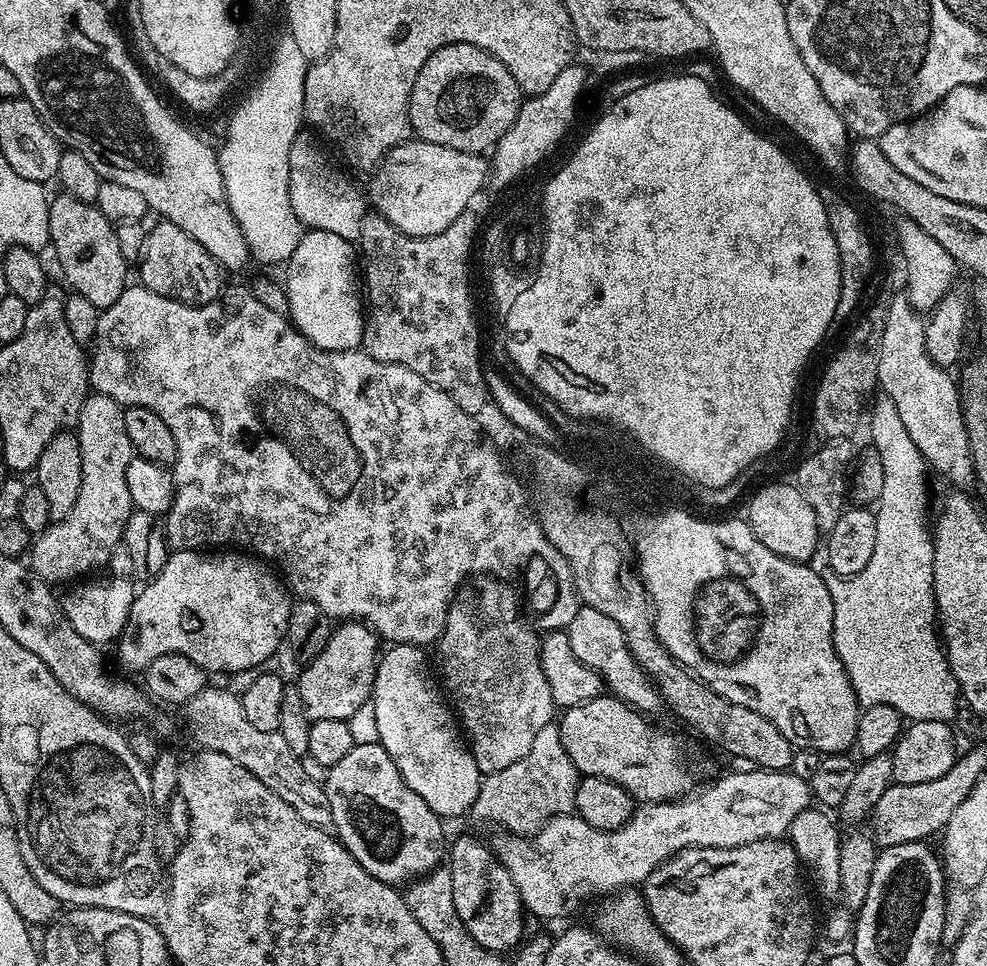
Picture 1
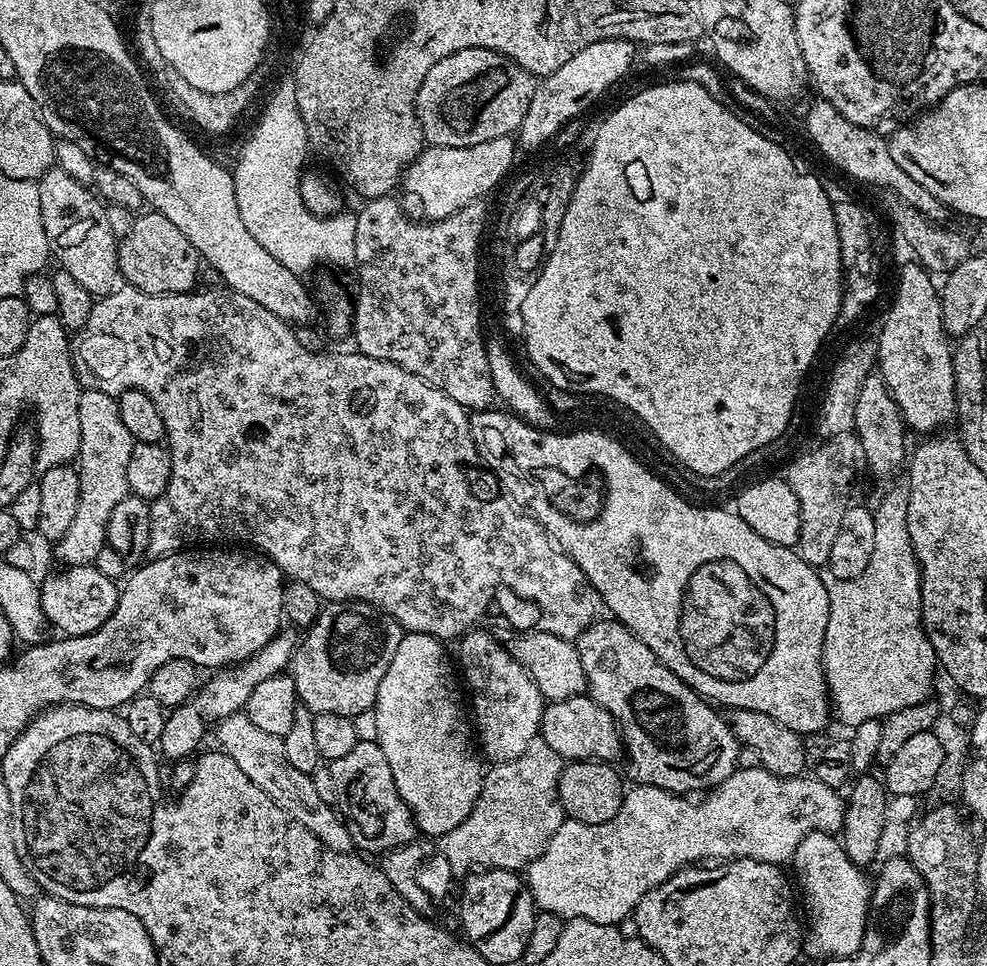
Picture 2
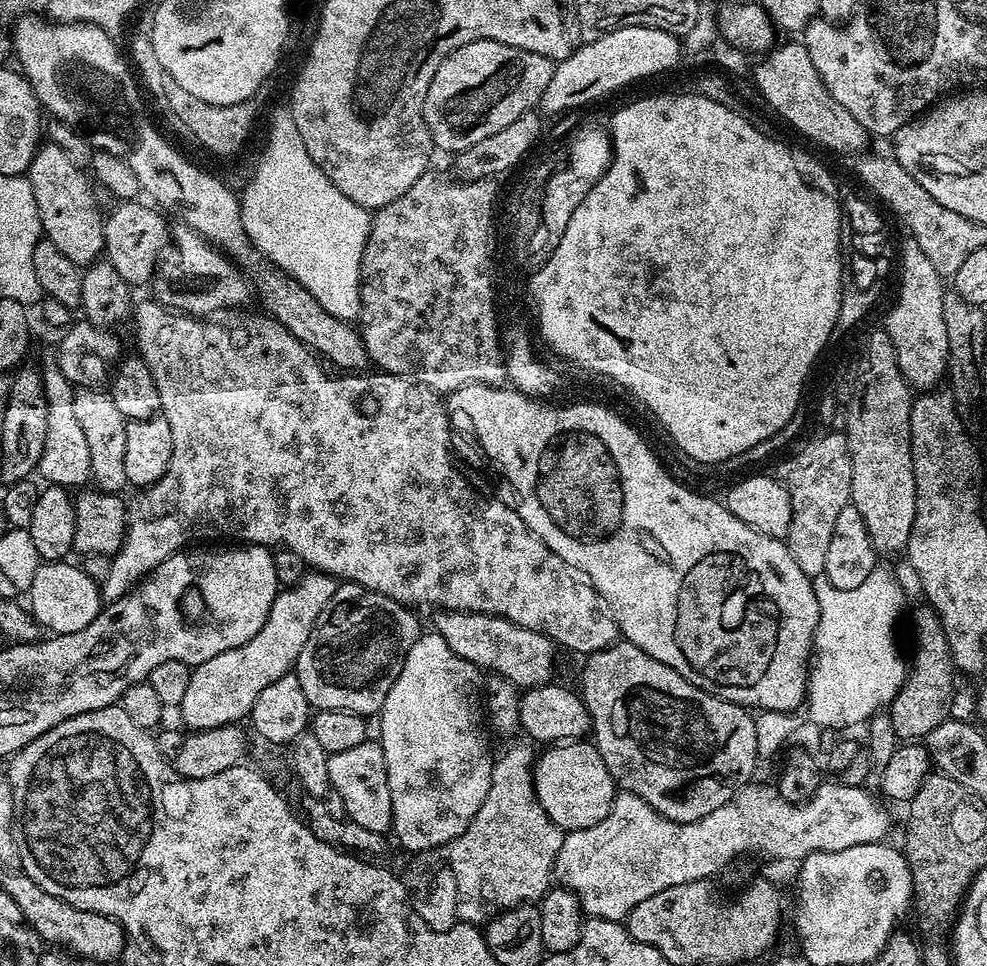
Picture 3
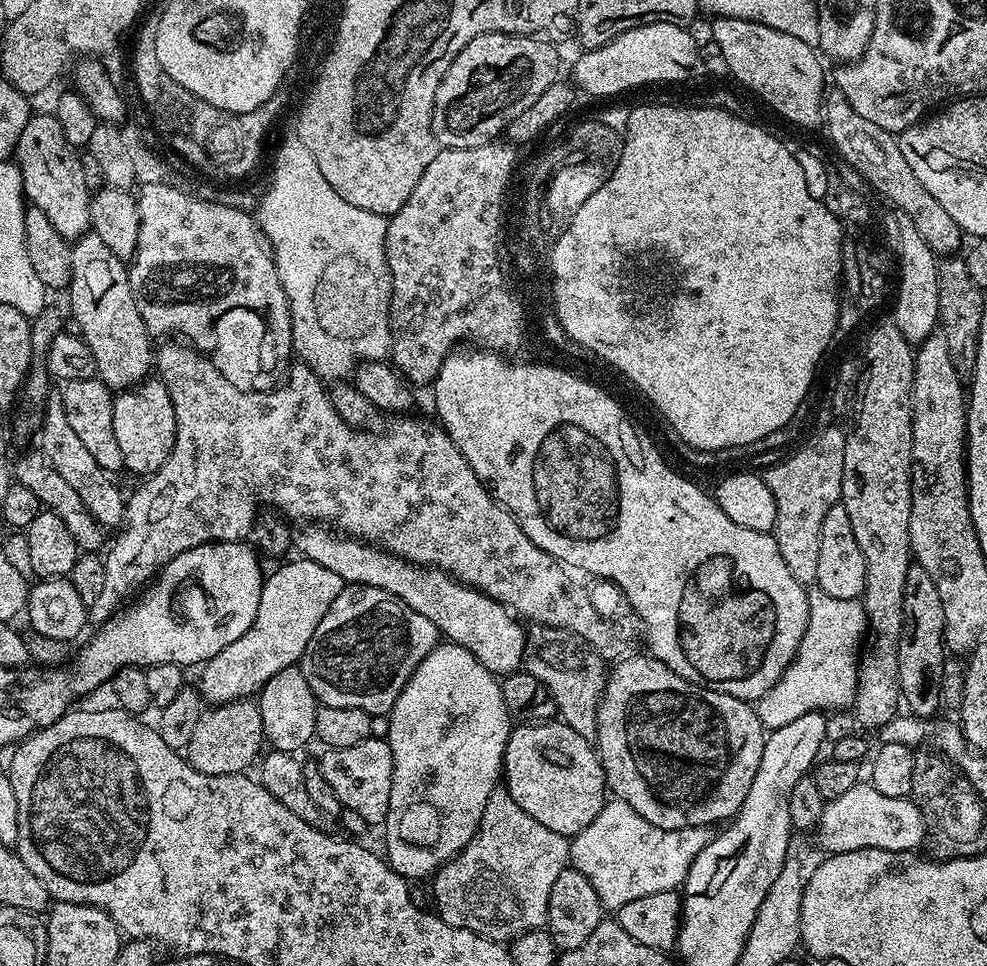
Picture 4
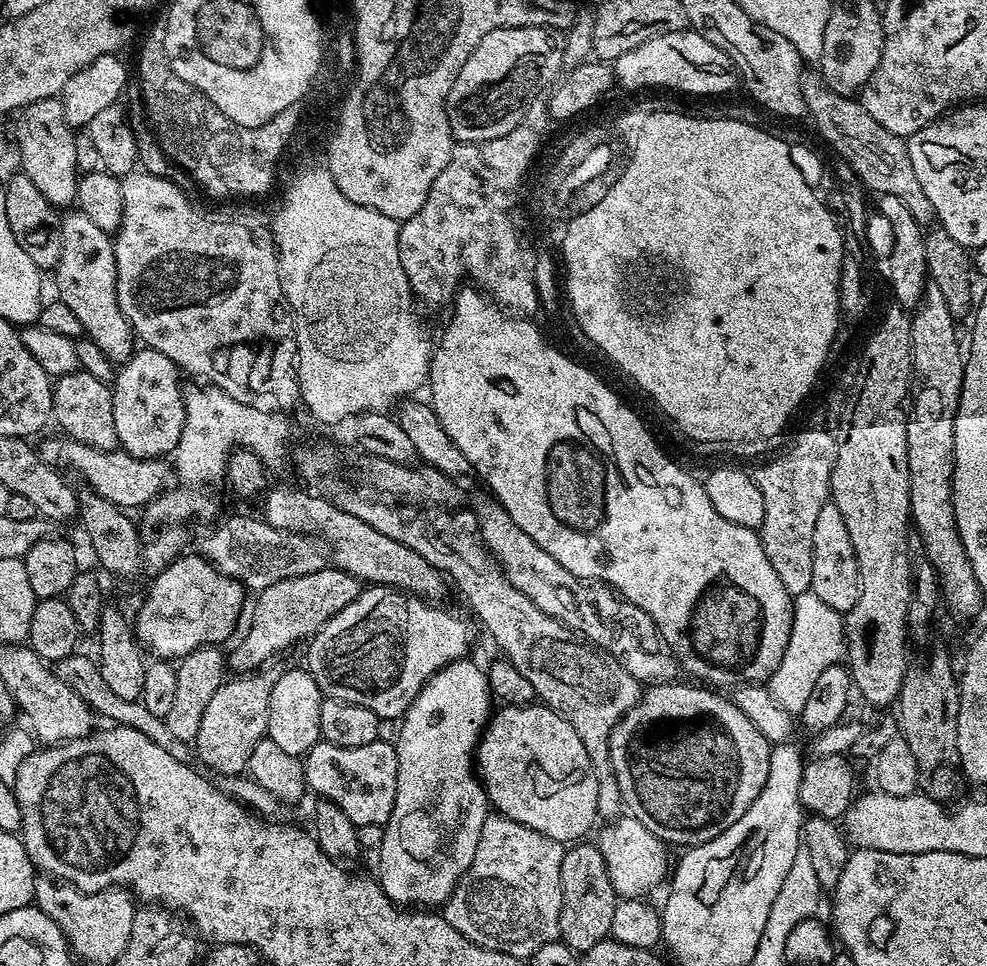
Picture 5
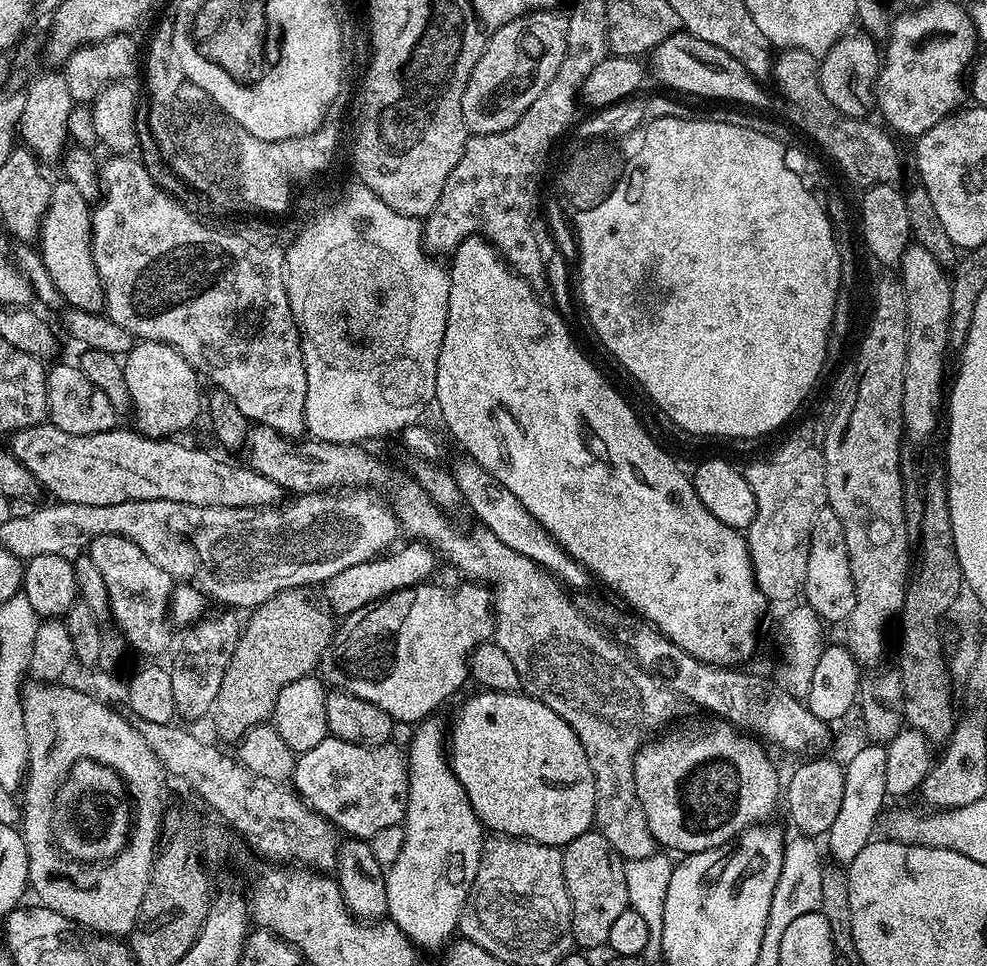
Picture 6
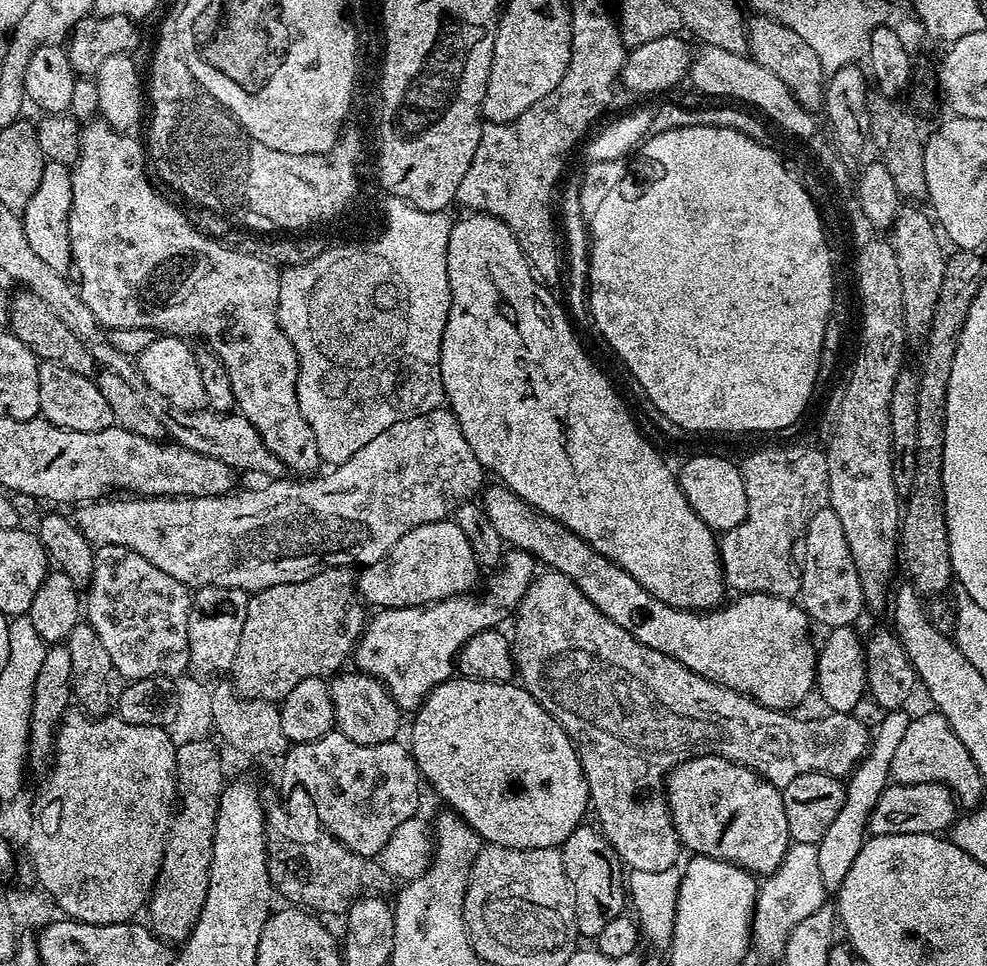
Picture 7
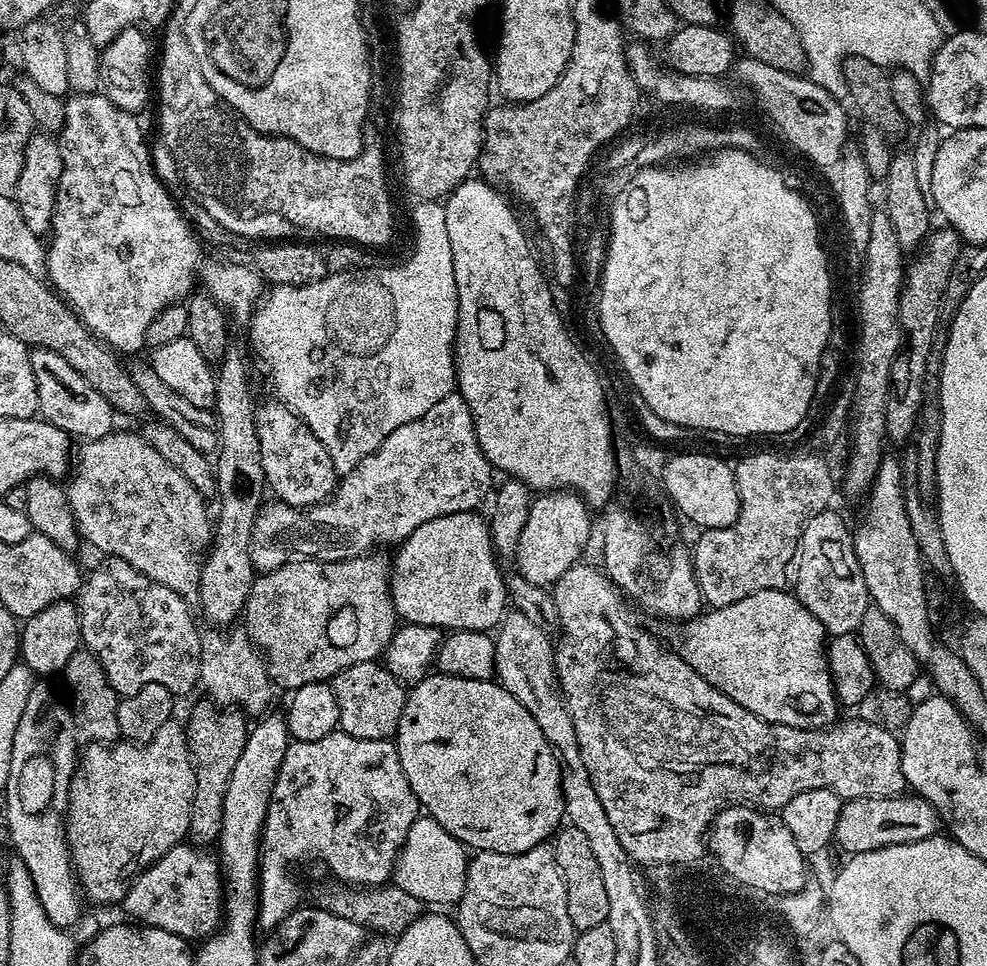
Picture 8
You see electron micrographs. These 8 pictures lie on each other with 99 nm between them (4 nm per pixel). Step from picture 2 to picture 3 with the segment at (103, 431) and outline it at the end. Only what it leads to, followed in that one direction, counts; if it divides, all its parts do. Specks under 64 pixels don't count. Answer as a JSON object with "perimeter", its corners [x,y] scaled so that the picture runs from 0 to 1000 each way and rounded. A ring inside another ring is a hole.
{"perimeter":[[[81,400],[76,403],[75,429],[79,432],[79,441],[83,441],[83,449],[87,449],[87,459],[91,462],[96,504],[108,511],[125,510],[125,505],[131,504],[128,495],[128,445],[131,436],[126,434],[120,420],[116,420],[112,408],[101,400]]]}

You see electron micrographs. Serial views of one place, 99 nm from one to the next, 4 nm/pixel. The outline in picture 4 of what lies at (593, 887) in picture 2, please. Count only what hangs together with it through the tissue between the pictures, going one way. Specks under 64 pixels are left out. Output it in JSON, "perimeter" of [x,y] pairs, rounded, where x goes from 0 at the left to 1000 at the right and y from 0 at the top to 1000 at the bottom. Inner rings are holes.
{"perimeter":[[[872,810],[857,818],[857,822],[836,831],[825,864],[831,869],[832,876],[836,878],[834,881],[839,884],[878,878],[923,882],[931,879],[936,865],[938,870],[938,854],[927,828],[898,826],[898,822],[890,822],[881,810]],[[620,826],[594,859],[579,866],[578,894],[598,909],[598,917],[613,941],[623,942],[642,934],[642,930],[655,930],[655,925],[688,920],[718,869],[717,857],[671,859],[655,851],[642,834]]]}

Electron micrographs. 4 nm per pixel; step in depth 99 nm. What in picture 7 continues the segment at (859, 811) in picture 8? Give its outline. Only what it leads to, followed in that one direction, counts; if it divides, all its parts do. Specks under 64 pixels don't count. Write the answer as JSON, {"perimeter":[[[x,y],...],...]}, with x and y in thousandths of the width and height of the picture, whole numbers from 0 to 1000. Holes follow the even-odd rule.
{"perimeter":[[[901,811],[879,845],[878,860],[884,865],[898,863],[956,863],[971,848],[971,829],[959,812]]]}

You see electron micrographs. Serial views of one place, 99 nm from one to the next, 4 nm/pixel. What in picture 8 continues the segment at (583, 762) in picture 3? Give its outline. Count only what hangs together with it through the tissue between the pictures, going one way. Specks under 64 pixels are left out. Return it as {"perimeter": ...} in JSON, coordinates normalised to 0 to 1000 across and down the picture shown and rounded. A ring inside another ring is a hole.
{"perimeter":[[[449,698],[431,700],[422,708],[416,709],[415,715],[412,717],[399,769],[403,776],[403,789],[407,789],[407,801],[411,801],[411,810],[415,810],[427,837],[433,844],[442,848],[445,855],[448,855],[475,879],[482,882],[529,884],[541,876],[552,873],[568,856],[569,850],[572,848],[571,814],[568,807],[567,784],[564,783],[562,774],[553,764],[553,760],[549,760],[545,747],[541,747],[537,735],[533,735],[533,731],[529,731],[525,727],[525,723],[517,719],[502,703],[477,704],[476,702],[464,702],[463,700],[451,700]]]}

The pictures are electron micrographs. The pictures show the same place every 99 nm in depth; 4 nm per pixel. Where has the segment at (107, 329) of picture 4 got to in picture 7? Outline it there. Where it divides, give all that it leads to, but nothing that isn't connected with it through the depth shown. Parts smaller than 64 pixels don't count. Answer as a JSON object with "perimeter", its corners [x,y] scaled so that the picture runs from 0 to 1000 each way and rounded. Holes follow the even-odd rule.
{"perimeter":[[[54,166],[46,169],[43,176],[43,188],[39,188],[39,197],[34,205],[24,215],[22,227],[26,238],[26,247],[30,255],[47,275],[63,283],[70,281],[73,272],[73,239],[69,227],[73,220],[73,176],[70,171]]]}

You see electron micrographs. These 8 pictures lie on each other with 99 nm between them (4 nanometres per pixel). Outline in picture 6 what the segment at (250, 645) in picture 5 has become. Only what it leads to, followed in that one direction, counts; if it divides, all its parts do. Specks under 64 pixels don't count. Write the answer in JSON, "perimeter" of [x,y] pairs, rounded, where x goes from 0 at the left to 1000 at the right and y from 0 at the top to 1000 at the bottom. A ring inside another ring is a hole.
{"perimeter":[[[429,561],[409,562],[413,563],[407,564],[405,568],[402,566],[392,573],[386,573],[371,584],[355,586],[355,590],[347,590],[347,594],[334,598],[326,609],[331,628],[341,639],[348,640],[354,638],[356,634],[372,629],[373,626],[386,621],[388,617],[394,617],[396,613],[431,604],[437,597],[434,595],[442,588],[443,572]]]}

